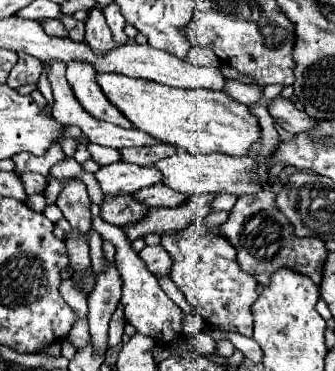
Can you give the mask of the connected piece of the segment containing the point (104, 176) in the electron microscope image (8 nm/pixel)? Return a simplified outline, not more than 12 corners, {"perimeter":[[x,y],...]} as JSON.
{"perimeter":[[125,161],[95,177],[107,195],[129,195],[161,183],[157,167]]}

